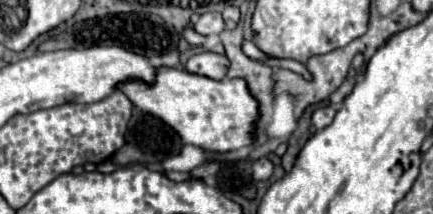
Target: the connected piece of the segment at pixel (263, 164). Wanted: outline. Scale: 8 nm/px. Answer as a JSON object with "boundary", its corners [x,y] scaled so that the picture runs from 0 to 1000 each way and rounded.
{"boundary":[[[598,738],[584,757],[584,832],[589,841],[617,841],[630,813],[630,766],[621,738]]]}

